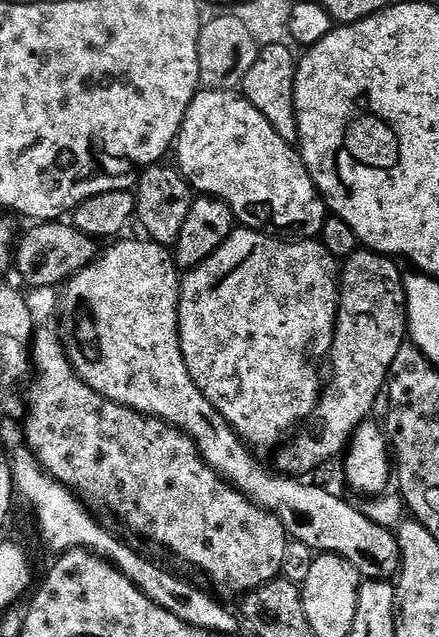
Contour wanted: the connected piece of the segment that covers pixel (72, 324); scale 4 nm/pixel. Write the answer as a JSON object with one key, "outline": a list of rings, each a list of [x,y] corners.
{"outline":[[[148,239],[123,240],[114,240],[110,244],[113,246],[106,253],[104,250],[86,269],[80,269],[76,275],[64,282],[60,290],[62,293],[59,332],[63,349],[83,383],[87,383],[87,387],[91,387],[108,401],[114,401],[116,405],[133,409],[147,417],[157,417],[174,429],[180,429],[197,448],[197,454],[220,475],[221,480],[228,481],[237,492],[244,493],[259,508],[279,518],[286,534],[296,544],[298,541],[299,544],[314,549],[312,552],[317,555],[334,553],[335,556],[342,557],[365,579],[377,579],[377,561],[385,565],[385,561],[389,561],[389,545],[393,545],[393,566],[400,570],[401,548],[394,530],[377,525],[363,512],[358,512],[356,517],[349,513],[341,514],[340,507],[336,505],[335,494],[328,493],[317,485],[304,485],[307,484],[304,480],[292,479],[290,476],[272,477],[249,454],[252,452],[245,442],[237,436],[227,419],[223,419],[223,415],[219,415],[219,411],[215,411],[212,403],[201,394],[187,371],[187,363],[181,350],[181,336],[177,330],[181,277],[174,254],[166,246],[157,245]]]}

